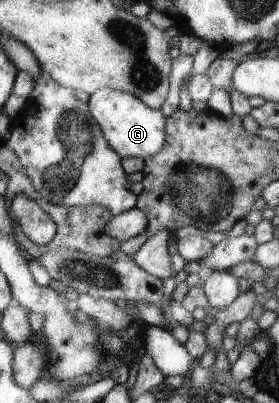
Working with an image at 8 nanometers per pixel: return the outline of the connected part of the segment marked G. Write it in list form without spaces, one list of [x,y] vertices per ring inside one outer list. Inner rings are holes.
[[[100,89],[89,95],[90,113],[99,124],[107,143],[121,158],[142,159],[157,155],[166,146],[167,117],[160,109],[151,109],[126,91]]]

